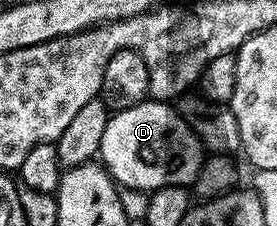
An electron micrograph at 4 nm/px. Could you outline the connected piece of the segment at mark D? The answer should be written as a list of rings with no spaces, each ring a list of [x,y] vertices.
[[[147,99],[127,109],[117,110],[111,116],[110,123],[104,127],[100,161],[106,172],[123,190],[139,189],[143,195],[149,195],[164,187],[173,185],[186,187],[193,183],[204,162],[204,146],[173,104],[165,100]]]

